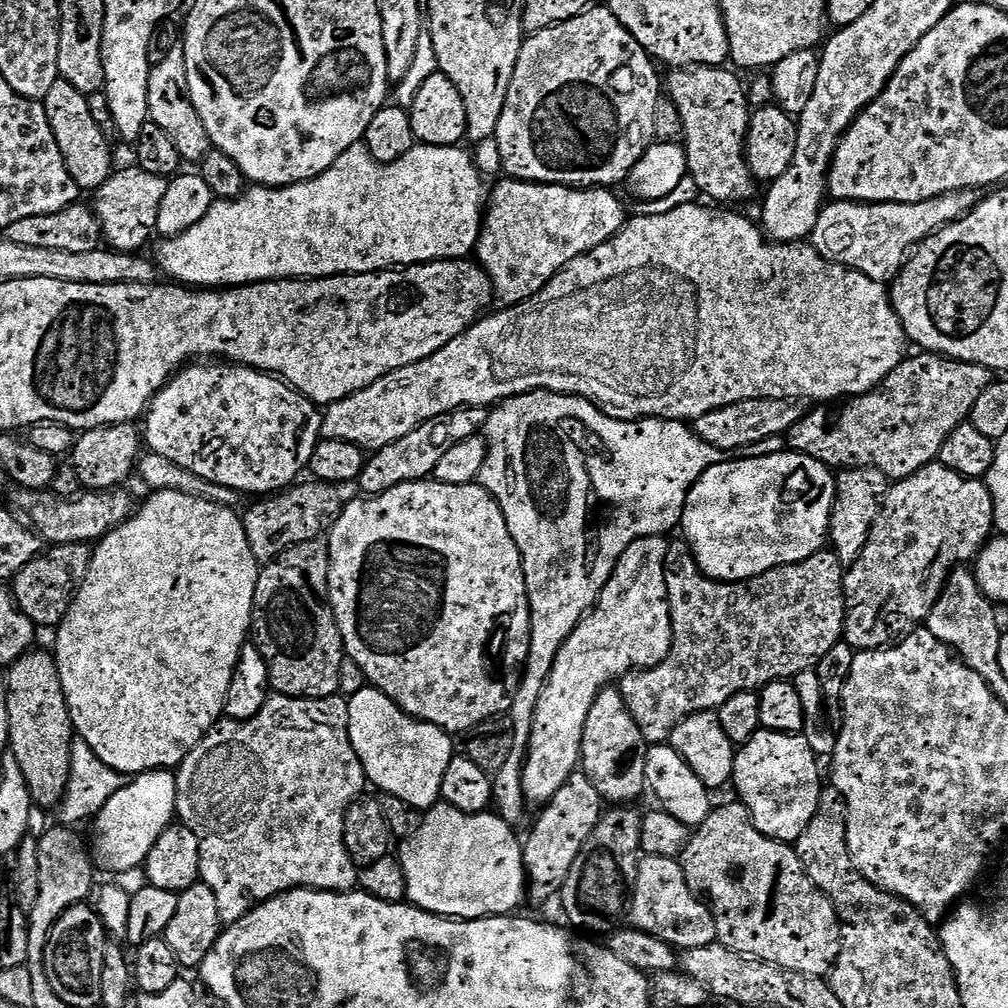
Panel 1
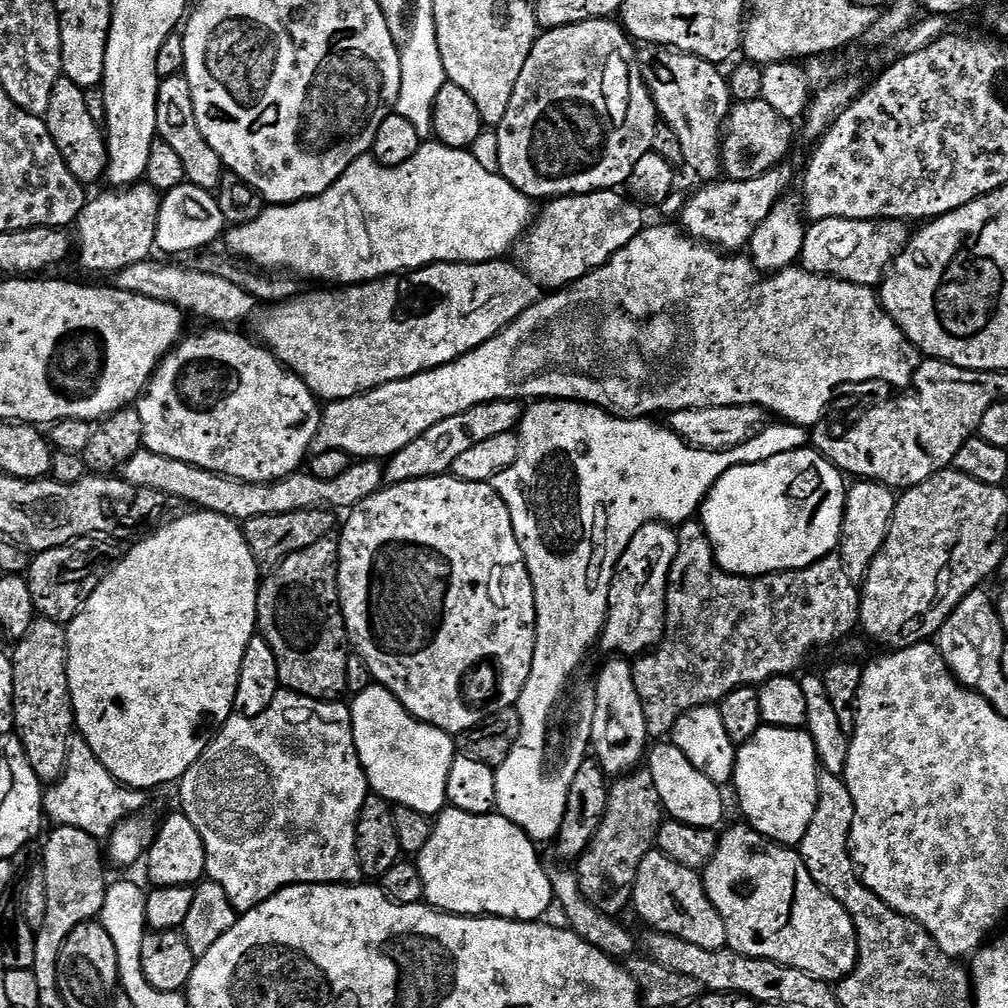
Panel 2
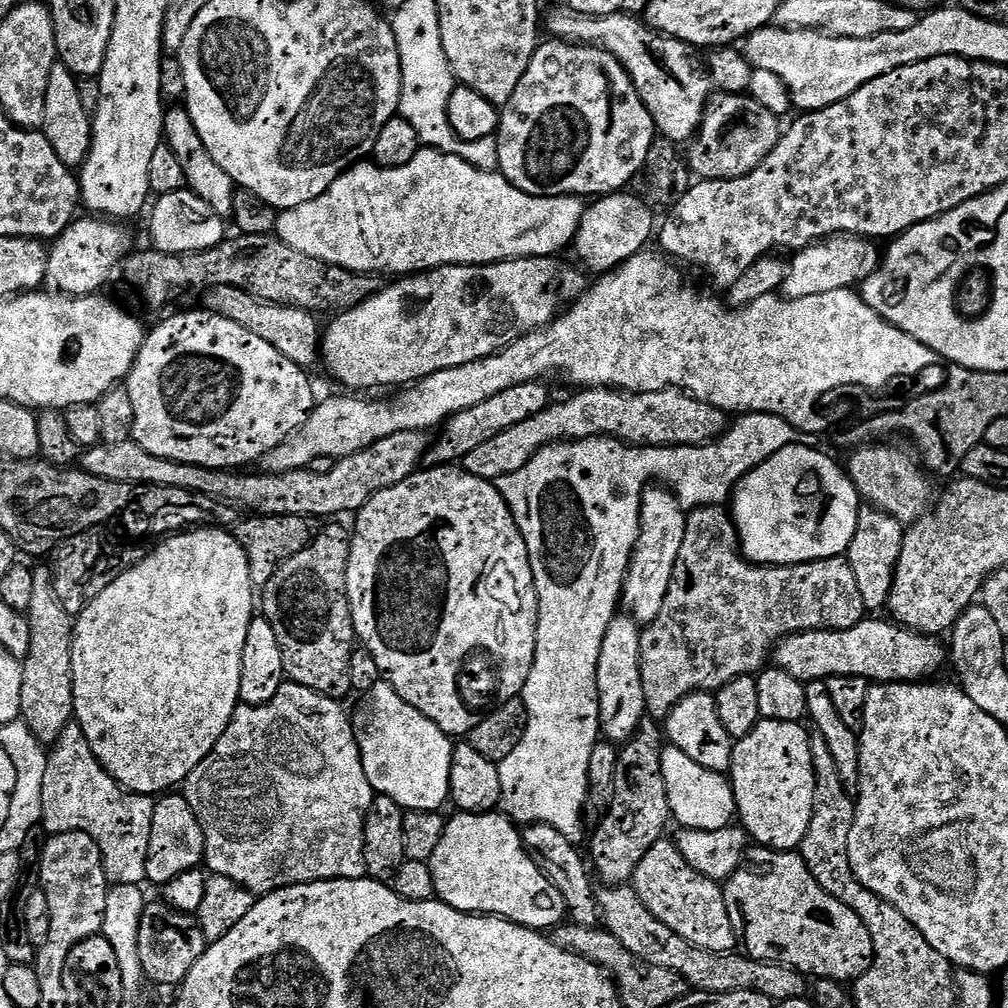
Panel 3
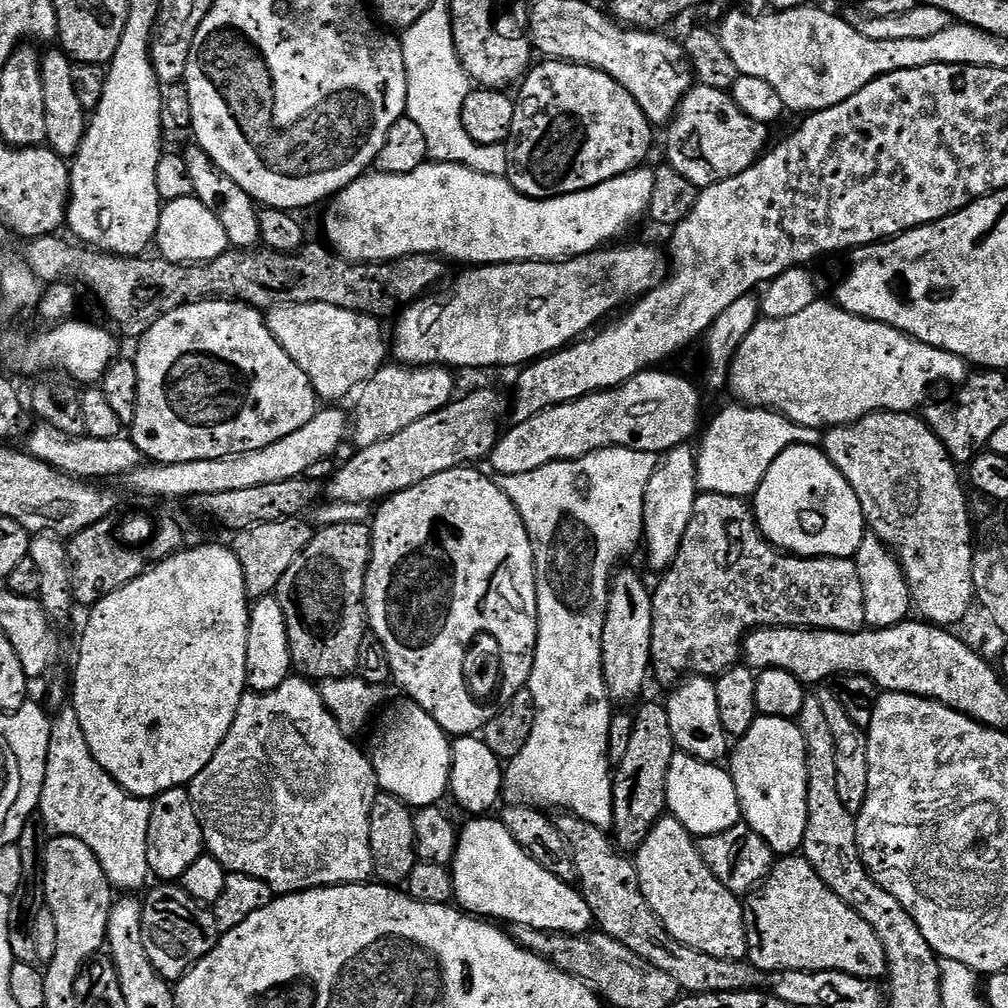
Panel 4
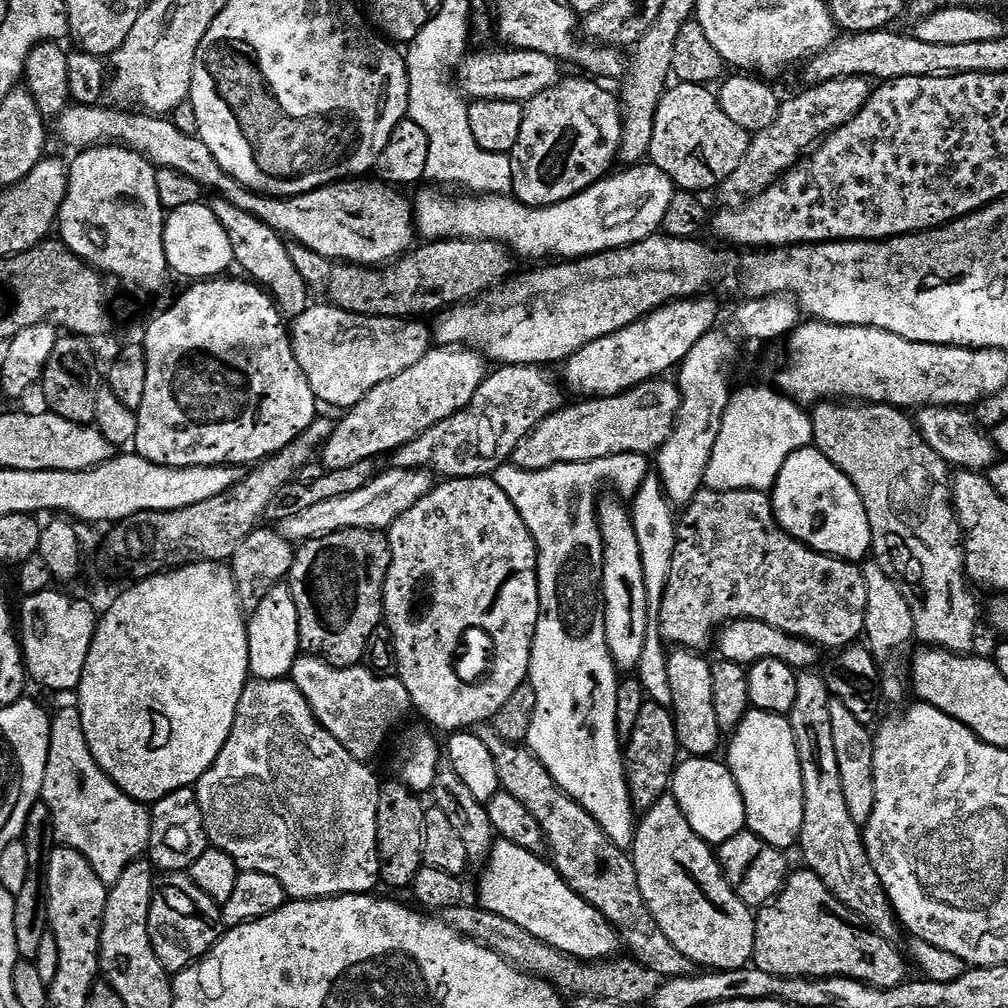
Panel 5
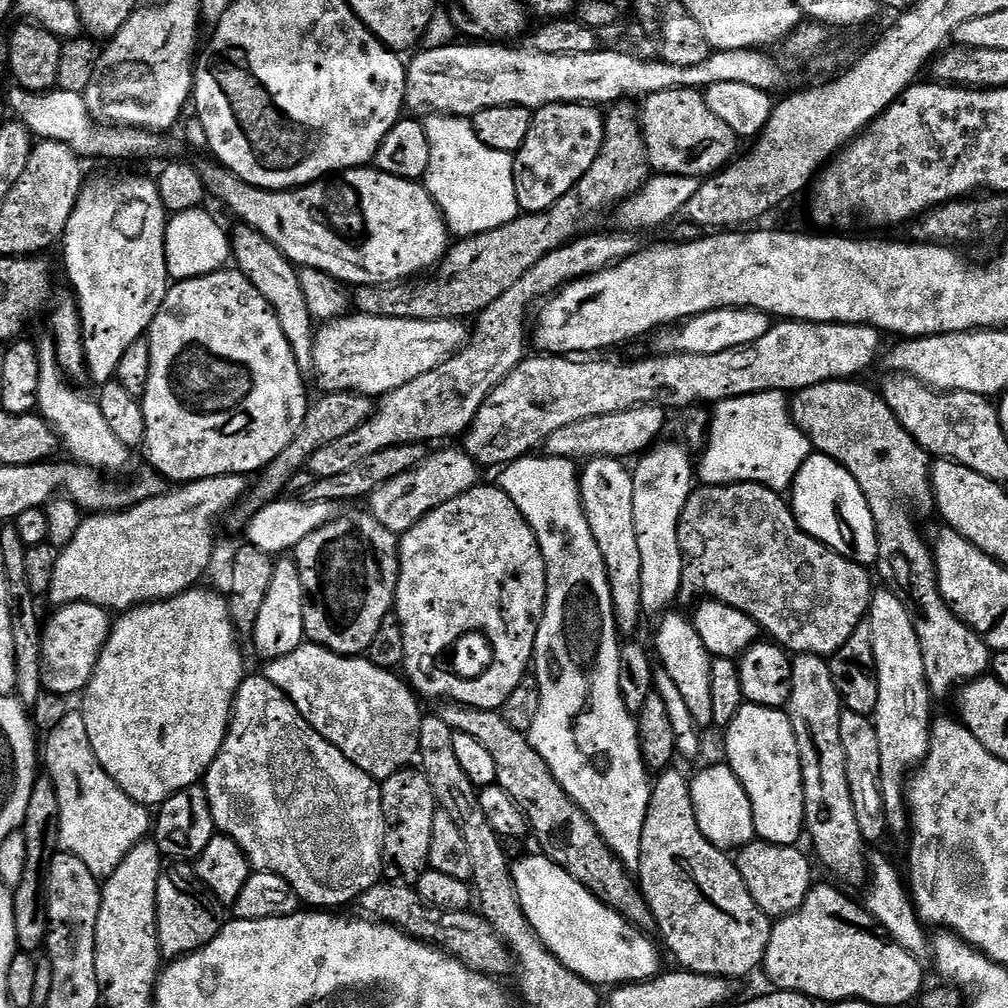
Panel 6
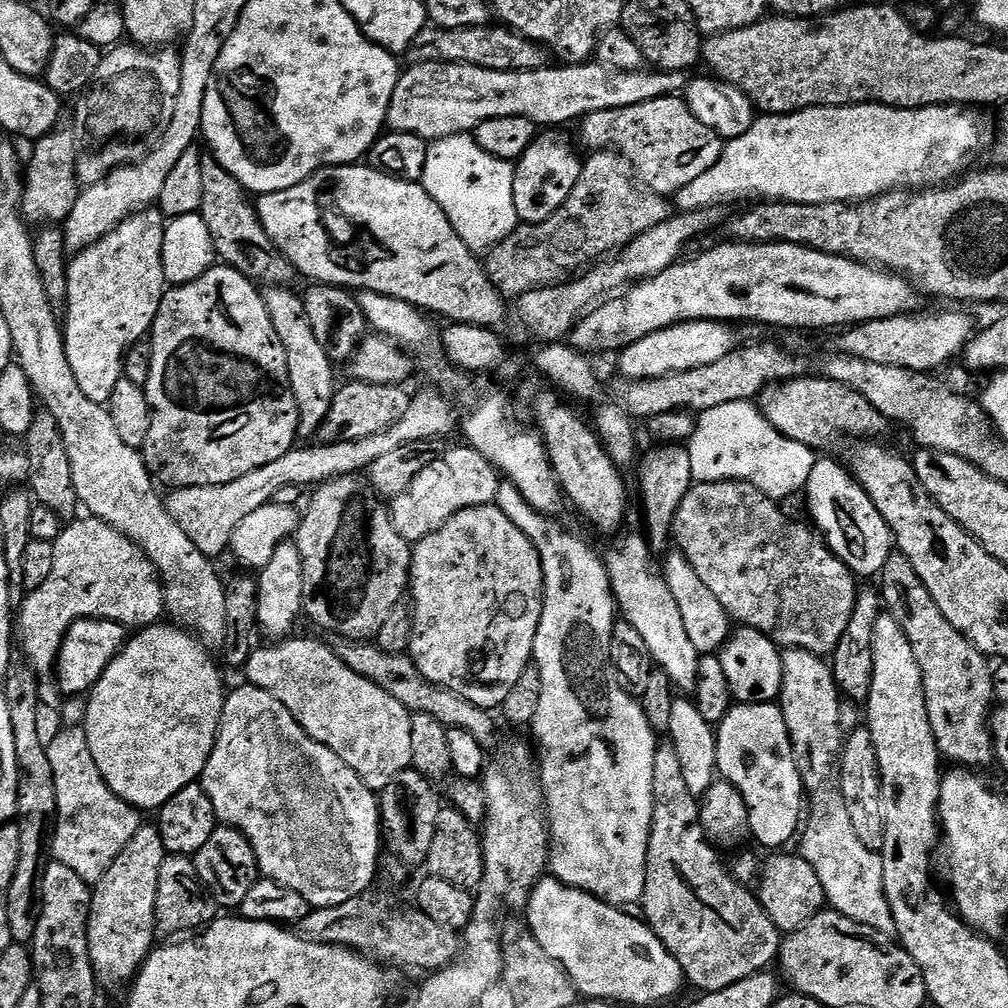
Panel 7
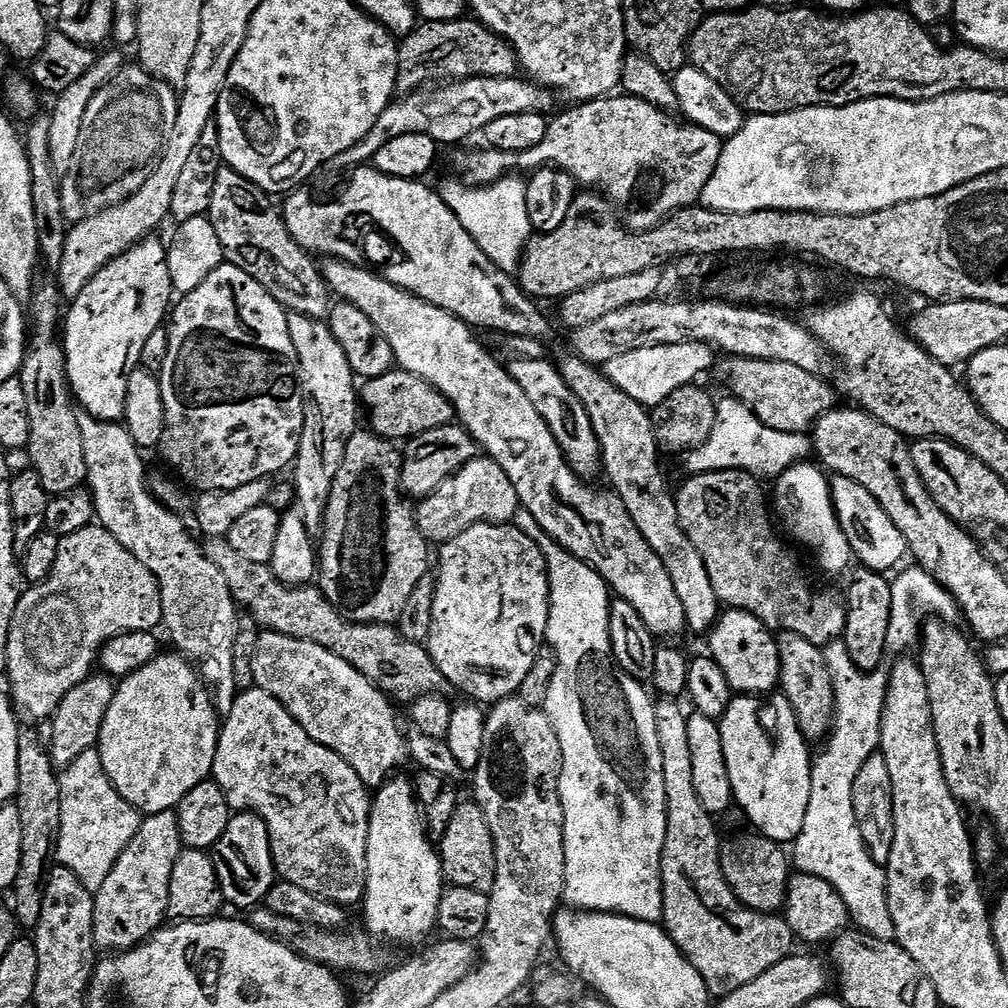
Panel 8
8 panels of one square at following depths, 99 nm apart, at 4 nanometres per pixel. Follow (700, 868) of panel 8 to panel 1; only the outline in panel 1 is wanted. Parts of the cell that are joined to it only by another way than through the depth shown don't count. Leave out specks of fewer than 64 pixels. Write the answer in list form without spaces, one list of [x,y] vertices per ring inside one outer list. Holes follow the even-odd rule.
[[[644,856],[636,872],[636,882],[630,892],[630,920],[641,932],[648,932],[672,945],[676,950],[687,950],[717,943],[712,912],[700,897],[686,886],[679,859]]]

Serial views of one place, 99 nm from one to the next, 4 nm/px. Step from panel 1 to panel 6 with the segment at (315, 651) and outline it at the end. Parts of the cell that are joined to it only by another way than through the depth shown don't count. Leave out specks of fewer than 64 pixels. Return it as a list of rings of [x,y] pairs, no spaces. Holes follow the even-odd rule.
[[[371,511],[352,512],[349,516],[344,514],[337,515],[336,519],[330,521],[326,526],[322,526],[314,534],[310,534],[306,538],[302,538],[302,542],[294,550],[295,567],[298,569],[298,575],[302,586],[307,604],[304,610],[304,635],[311,643],[329,648],[332,652],[337,652],[339,656],[358,656],[363,657],[364,652],[376,640],[376,635],[380,632],[380,627],[384,624],[384,619],[390,616],[396,603],[396,583],[400,577],[400,546],[398,543],[397,533],[386,530],[386,526],[382,526],[371,514]]]

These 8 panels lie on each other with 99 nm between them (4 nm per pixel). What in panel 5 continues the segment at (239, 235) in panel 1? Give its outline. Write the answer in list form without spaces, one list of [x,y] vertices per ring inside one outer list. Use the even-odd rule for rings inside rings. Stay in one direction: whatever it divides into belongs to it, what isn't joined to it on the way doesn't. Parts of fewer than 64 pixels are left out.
[[[641,162],[635,166],[628,166],[623,169],[625,172],[619,170],[613,171],[611,174],[604,177],[603,180],[592,184],[585,192],[579,192],[576,196],[571,196],[568,200],[563,200],[557,204],[549,204],[542,208],[533,208],[529,205],[520,203],[519,200],[513,198],[508,194],[460,194],[464,196],[443,196],[435,187],[424,188],[421,187],[417,194],[416,200],[414,196],[414,227],[425,241],[431,242],[434,240],[494,240],[507,246],[517,257],[520,256],[552,256],[548,258],[579,258],[581,256],[592,256],[596,252],[608,252],[612,248],[624,248],[628,244],[637,244],[646,238],[657,235],[661,231],[661,224],[666,218],[666,210],[670,207],[672,195],[674,193],[674,185],[667,174],[657,168],[651,162]]]

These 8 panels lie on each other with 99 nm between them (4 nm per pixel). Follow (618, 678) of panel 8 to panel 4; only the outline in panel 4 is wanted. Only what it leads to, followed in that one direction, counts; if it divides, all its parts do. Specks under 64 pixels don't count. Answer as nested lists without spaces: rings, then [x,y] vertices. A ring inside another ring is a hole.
[[[603,448],[597,452],[586,454],[577,460],[555,460],[552,464],[542,466],[530,474],[514,474],[499,477],[498,483],[514,502],[526,530],[530,534],[530,542],[536,559],[536,617],[538,618],[538,638],[536,639],[536,661],[532,667],[532,676],[528,679],[526,688],[531,692],[536,703],[536,721],[530,730],[530,738],[526,738],[526,746],[512,760],[507,761],[504,774],[503,799],[509,805],[530,804],[541,810],[560,808],[565,813],[582,818],[594,826],[605,830],[611,829],[614,818],[614,802],[612,801],[612,777],[614,775],[613,761],[608,759],[608,731],[612,725],[614,704],[608,694],[602,670],[602,634],[608,613],[608,589],[614,573],[623,556],[628,556],[641,543],[644,534],[644,495],[646,482],[650,482],[650,474],[656,468],[657,461],[653,453],[635,452],[629,448]]]

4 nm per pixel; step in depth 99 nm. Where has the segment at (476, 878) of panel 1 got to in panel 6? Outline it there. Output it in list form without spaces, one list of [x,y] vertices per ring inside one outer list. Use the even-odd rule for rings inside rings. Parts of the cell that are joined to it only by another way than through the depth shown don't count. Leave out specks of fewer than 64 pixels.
[[[543,854],[535,855],[536,856],[524,856],[520,861],[515,861],[515,863],[512,864],[512,881],[516,887],[516,893],[518,894],[518,902],[522,906],[524,917],[530,922],[532,929],[536,931],[536,937],[538,937],[575,976],[580,976],[582,979],[587,980],[589,984],[595,984],[597,986],[605,986],[604,984],[608,984],[607,986],[619,986],[621,984],[637,984],[640,980],[650,980],[661,971],[661,949],[658,947],[658,944],[658,949],[656,949],[655,942],[648,937],[648,934],[634,927],[633,924],[629,924],[627,918],[625,916],[619,916],[611,906],[602,903],[594,893],[590,890],[586,890],[586,886],[582,886],[582,882],[578,882],[570,874],[566,874],[566,870],[562,870],[562,866],[558,866],[553,860],[548,859],[548,857]]]

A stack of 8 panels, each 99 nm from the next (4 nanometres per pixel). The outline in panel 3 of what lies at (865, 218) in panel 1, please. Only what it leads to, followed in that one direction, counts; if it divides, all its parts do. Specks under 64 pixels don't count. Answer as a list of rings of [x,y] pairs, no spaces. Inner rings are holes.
[[[830,236],[827,240],[820,240],[811,244],[808,248],[799,249],[796,256],[790,260],[790,271],[784,280],[783,295],[790,300],[800,298],[814,298],[814,294],[830,294],[830,290],[842,290],[843,288],[855,289],[857,285],[873,276],[882,263],[881,249],[876,249],[871,239],[862,236]]]

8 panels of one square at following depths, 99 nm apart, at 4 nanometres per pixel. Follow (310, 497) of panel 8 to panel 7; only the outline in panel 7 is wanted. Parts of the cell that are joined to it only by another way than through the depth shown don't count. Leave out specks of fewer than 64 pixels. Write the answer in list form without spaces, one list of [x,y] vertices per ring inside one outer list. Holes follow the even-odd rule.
[[[272,286],[265,291],[263,297],[267,309],[270,310],[274,328],[282,339],[283,348],[287,351],[287,370],[290,374],[291,390],[299,410],[299,435],[315,437],[327,420],[329,408],[336,396],[338,379],[336,380],[334,376],[333,361],[313,332],[303,299],[299,295],[296,296],[292,290],[284,286]]]

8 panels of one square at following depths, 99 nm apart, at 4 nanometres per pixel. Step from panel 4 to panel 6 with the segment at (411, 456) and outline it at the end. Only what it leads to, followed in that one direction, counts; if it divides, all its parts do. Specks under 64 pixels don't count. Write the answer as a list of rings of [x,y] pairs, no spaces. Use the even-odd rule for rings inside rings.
[[[786,320],[783,322],[773,323],[772,329],[766,334],[762,334],[762,338],[758,338],[758,342],[754,342],[750,346],[738,346],[734,350],[726,350],[722,354],[671,354],[672,356],[652,356],[649,360],[638,360],[634,364],[618,364],[614,360],[600,360],[592,358],[589,364],[583,364],[583,359],[569,358],[564,354],[539,354],[540,356],[531,355],[526,358],[514,371],[504,379],[495,391],[488,396],[488,400],[478,410],[478,414],[474,418],[474,422],[468,431],[463,433],[462,443],[463,451],[468,453],[471,460],[475,460],[477,464],[485,469],[496,468],[506,464],[512,464],[516,460],[521,460],[523,456],[535,453],[536,448],[543,445],[550,438],[550,434],[554,434],[554,430],[562,430],[562,426],[570,426],[574,422],[582,422],[588,418],[598,418],[608,414],[618,414],[624,410],[631,408],[640,408],[643,404],[657,404],[665,410],[671,408],[680,408],[679,410],[687,410],[693,405],[696,406],[715,406],[721,400],[729,400],[730,398],[738,398],[739,396],[749,396],[750,394],[758,394],[759,392],[783,392],[785,394],[795,394],[801,392],[804,388],[809,388],[815,384],[821,384],[827,380],[850,380],[859,377],[859,372],[864,372],[876,359],[880,356],[880,336],[882,337],[881,329],[872,327],[871,324],[806,324],[802,320]]]

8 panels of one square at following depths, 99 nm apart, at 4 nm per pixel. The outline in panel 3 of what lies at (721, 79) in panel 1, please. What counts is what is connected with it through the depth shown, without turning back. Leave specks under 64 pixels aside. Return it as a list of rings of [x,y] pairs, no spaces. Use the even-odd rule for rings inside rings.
[[[557,7],[557,12],[547,13],[546,28],[558,40],[577,44],[591,44],[604,48],[620,60],[626,69],[636,93],[654,118],[656,131],[668,140],[691,141],[704,123],[704,113],[713,99],[714,85],[711,75],[691,44],[673,40],[648,27],[643,19],[616,12],[613,16],[577,16],[569,8]]]

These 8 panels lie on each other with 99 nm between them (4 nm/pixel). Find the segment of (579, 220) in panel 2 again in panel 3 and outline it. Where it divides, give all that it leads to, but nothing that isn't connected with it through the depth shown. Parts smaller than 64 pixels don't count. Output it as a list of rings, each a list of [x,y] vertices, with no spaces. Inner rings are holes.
[[[621,190],[601,196],[593,203],[596,204],[593,208],[591,205],[585,211],[574,241],[574,249],[584,259],[585,269],[593,268],[596,274],[607,274],[649,247],[648,239],[651,236],[653,239],[658,220],[652,217],[646,201],[639,200],[636,196],[627,196],[628,194]]]

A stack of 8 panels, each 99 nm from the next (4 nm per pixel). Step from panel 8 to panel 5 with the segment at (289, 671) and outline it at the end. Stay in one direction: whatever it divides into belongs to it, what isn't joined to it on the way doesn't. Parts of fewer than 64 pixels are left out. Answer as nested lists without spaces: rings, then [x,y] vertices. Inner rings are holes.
[[[301,654],[294,662],[290,679],[306,698],[310,710],[316,715],[316,721],[334,738],[338,738],[338,742],[342,742],[342,746],[346,746],[346,750],[354,758],[372,762],[372,759],[383,750],[388,735],[407,718],[408,712],[411,713],[413,707],[406,686],[395,675],[375,676],[370,669],[364,667],[335,668],[316,656]]]

